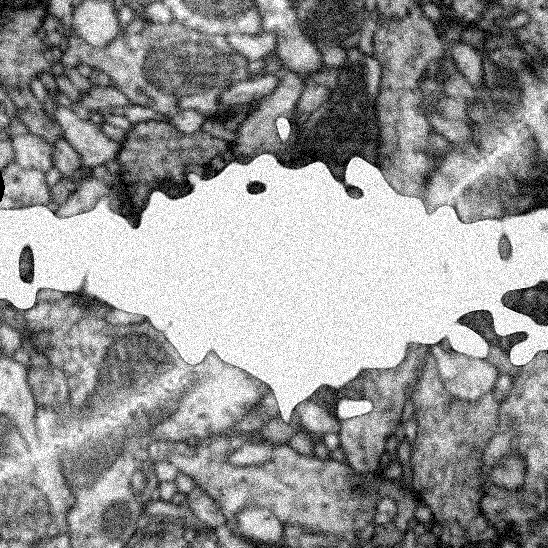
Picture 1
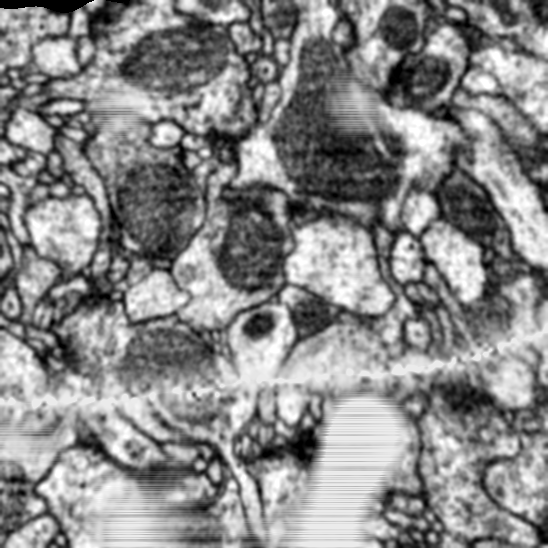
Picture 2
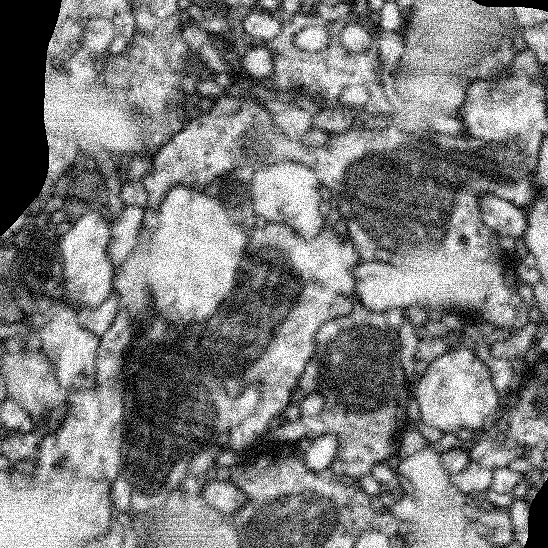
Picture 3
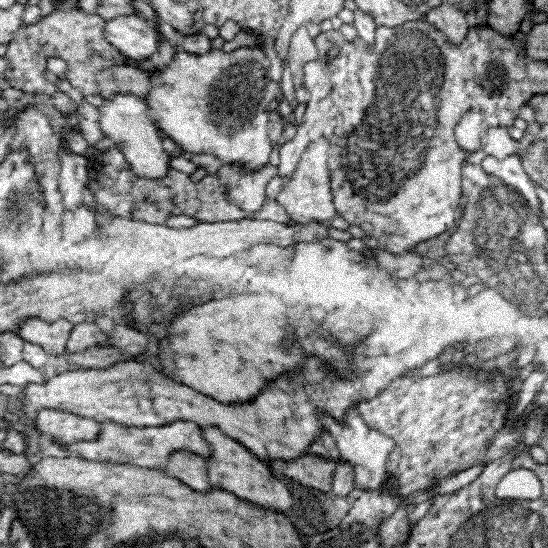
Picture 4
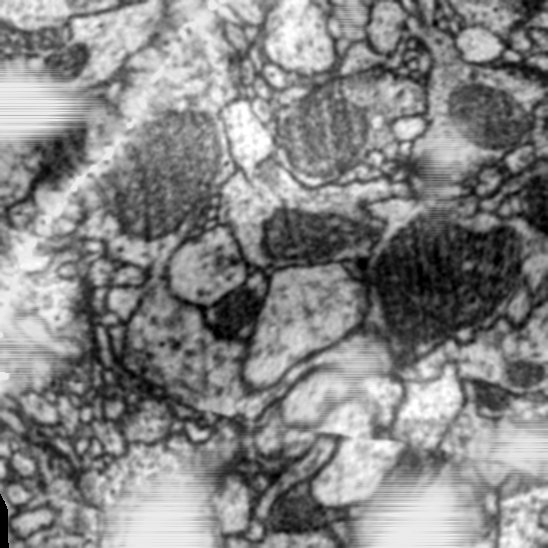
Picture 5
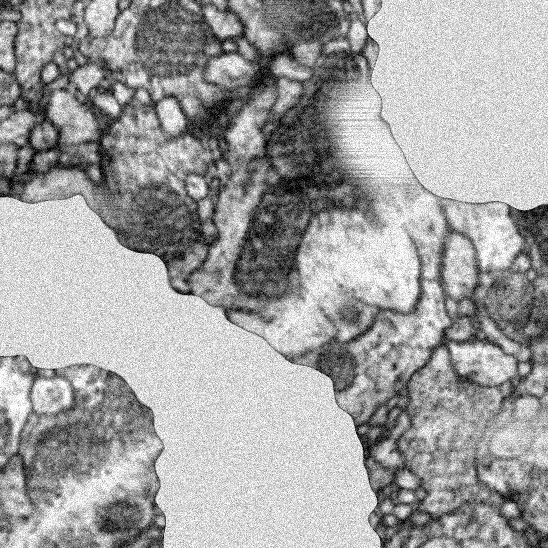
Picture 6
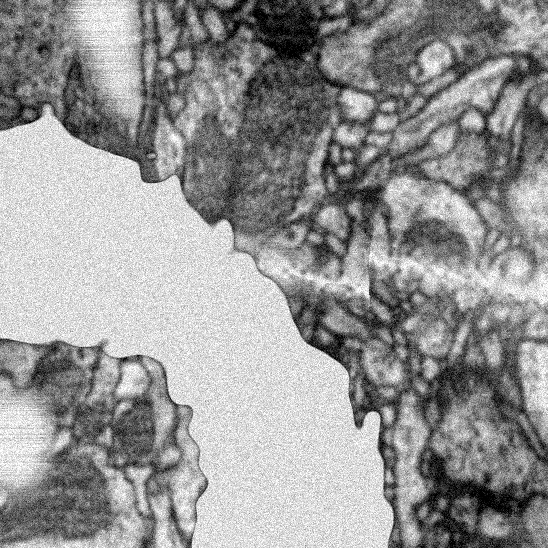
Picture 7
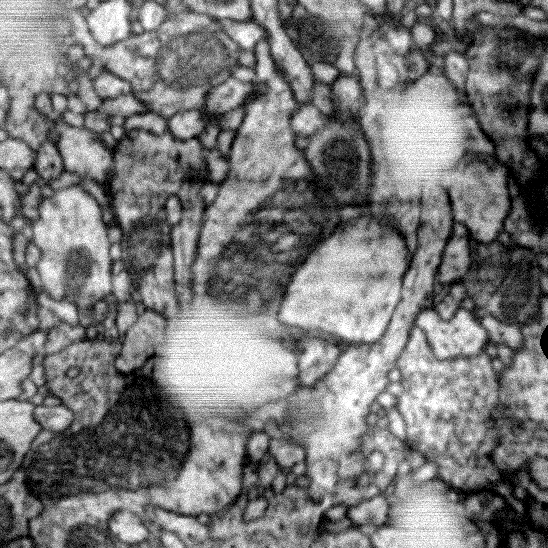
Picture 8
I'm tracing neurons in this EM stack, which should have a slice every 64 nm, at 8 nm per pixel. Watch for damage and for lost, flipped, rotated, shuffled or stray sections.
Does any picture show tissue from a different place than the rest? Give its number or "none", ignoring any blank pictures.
7

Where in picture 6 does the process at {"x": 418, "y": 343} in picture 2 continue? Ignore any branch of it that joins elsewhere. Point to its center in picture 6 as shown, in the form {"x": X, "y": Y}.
{"x": 464, "y": 330}

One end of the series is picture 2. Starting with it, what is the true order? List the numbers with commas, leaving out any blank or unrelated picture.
2, 5, 3, 6, 1, 8, 4

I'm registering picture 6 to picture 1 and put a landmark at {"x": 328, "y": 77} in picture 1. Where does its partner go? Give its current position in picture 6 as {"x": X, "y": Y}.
{"x": 306, "y": 76}

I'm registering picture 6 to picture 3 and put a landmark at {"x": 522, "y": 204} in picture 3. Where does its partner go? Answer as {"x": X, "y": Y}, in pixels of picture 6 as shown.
{"x": 38, "y": 419}

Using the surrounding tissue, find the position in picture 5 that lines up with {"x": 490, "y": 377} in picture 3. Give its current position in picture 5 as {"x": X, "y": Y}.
{"x": 273, "y": 13}

